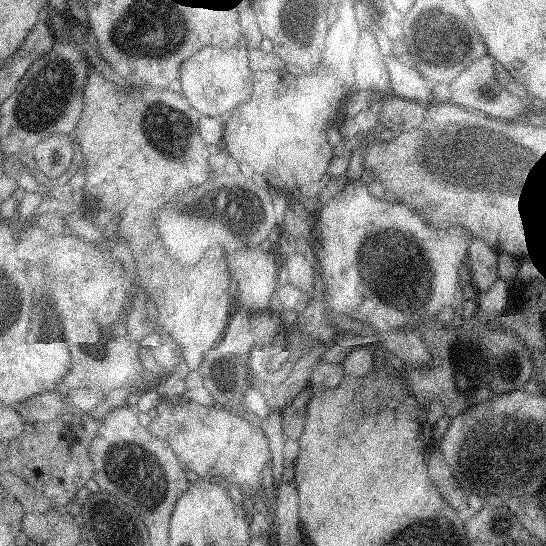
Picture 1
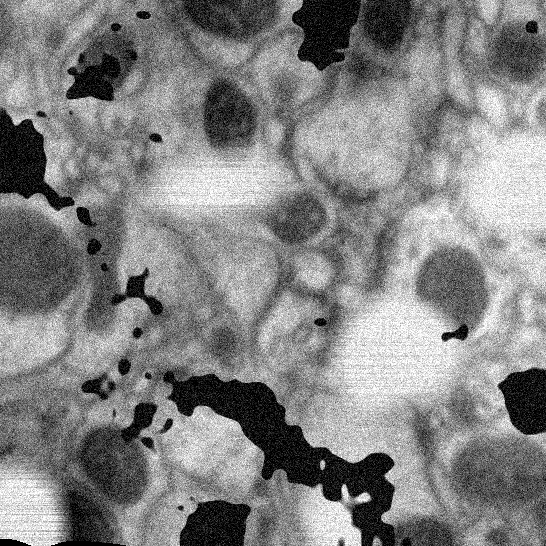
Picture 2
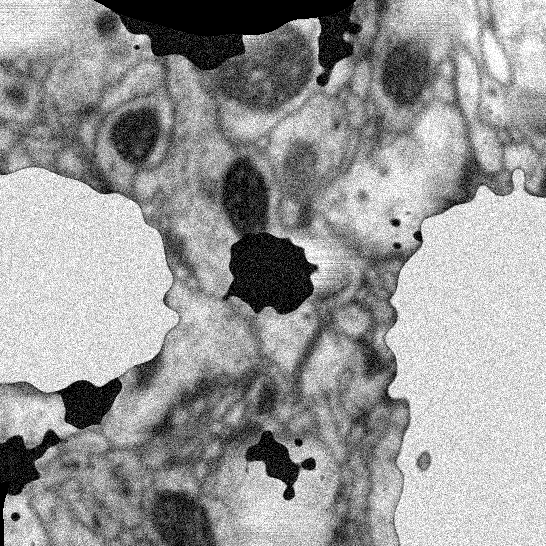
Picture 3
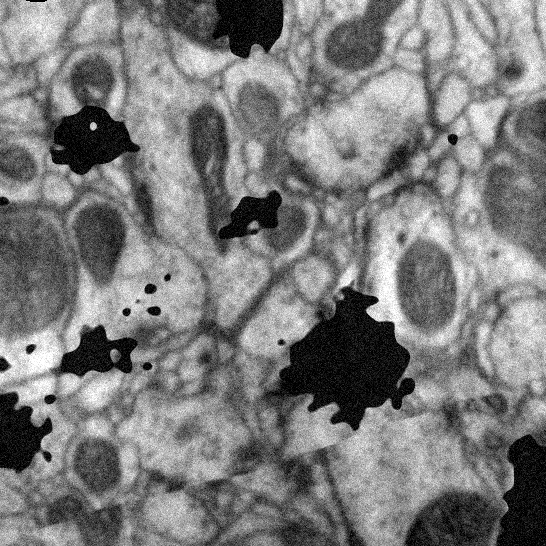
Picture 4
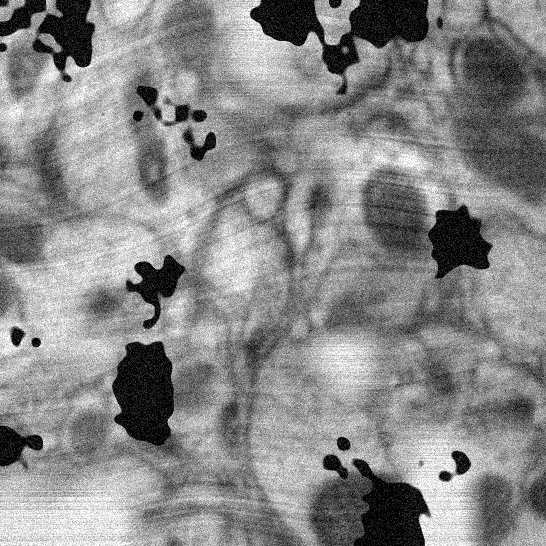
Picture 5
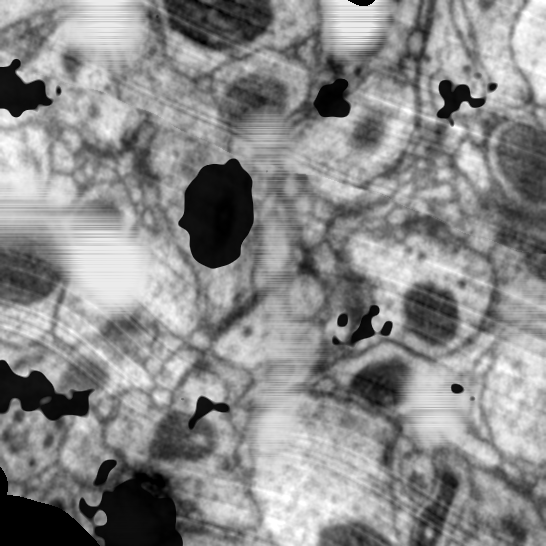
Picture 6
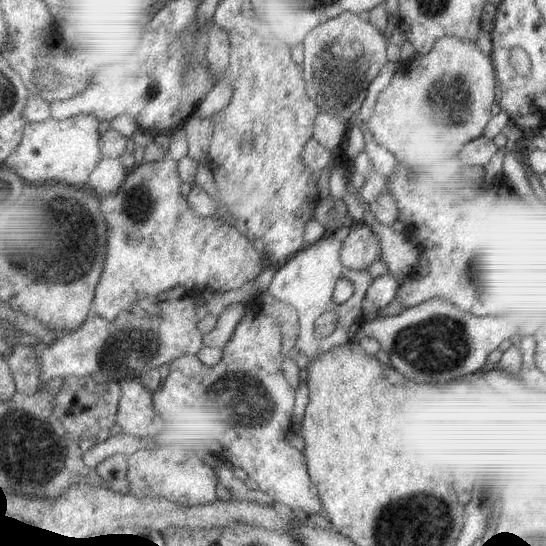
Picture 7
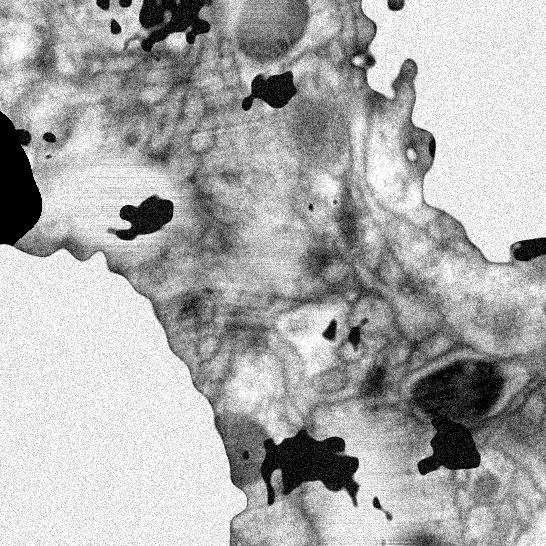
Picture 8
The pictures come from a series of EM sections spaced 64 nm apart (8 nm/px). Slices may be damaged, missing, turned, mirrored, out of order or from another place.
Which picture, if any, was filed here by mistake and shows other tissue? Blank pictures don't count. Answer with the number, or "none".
none

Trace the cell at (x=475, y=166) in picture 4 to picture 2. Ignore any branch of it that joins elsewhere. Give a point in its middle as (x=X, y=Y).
(x=486, y=139)

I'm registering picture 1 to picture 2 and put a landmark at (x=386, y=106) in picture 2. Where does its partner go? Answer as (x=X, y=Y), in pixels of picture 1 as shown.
(x=303, y=102)

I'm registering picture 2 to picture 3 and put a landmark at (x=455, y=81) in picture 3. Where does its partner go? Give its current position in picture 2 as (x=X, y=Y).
(x=439, y=22)

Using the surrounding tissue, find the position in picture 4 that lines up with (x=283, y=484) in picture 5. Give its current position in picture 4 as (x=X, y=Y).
(x=377, y=517)

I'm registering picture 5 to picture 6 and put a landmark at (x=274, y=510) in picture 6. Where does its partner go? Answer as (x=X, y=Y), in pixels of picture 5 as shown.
(x=263, y=465)

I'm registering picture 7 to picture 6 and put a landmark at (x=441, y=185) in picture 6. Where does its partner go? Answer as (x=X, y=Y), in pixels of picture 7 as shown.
(x=532, y=150)

